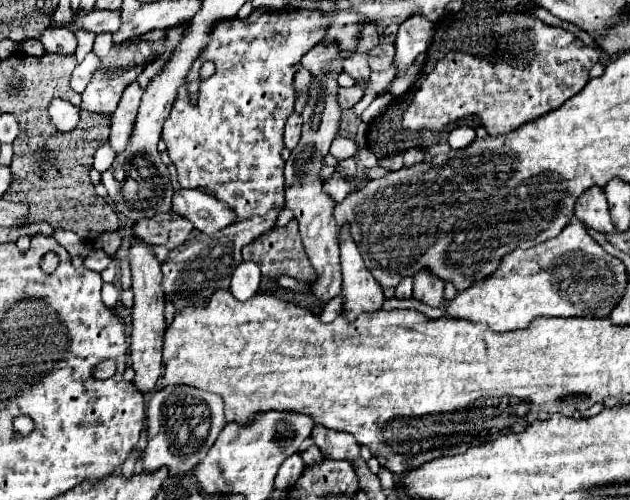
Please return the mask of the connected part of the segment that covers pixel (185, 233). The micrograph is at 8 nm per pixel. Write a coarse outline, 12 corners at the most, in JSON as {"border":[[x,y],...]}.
{"border":[[168,210],[134,224],[146,244],[174,250],[192,234],[192,222]]}

